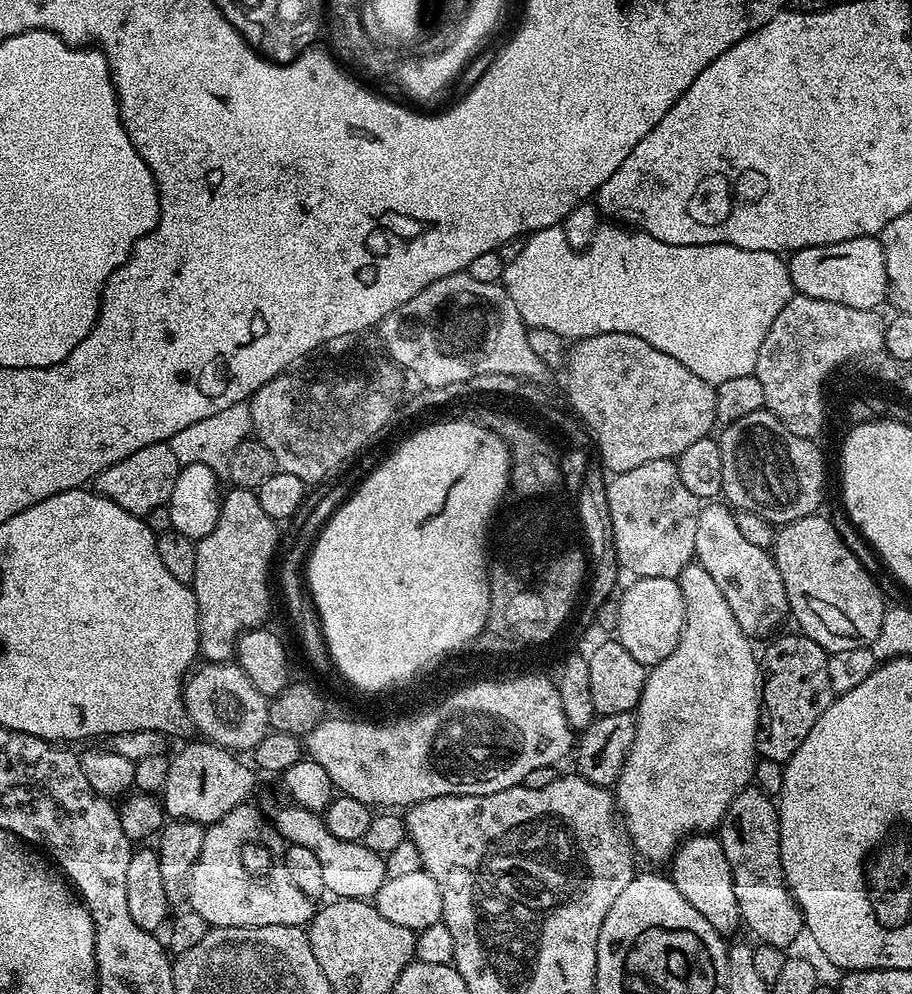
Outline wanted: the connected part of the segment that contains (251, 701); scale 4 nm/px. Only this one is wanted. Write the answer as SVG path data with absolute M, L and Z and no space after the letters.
M235 662L201 663L185 679L182 699L184 709L188 711L191 727L193 729L196 727L201 737L211 740L214 744L219 744L221 748L251 750L256 748L258 742L262 742L262 738L270 731L269 697L262 695L256 689L254 682L246 678L240 665Z

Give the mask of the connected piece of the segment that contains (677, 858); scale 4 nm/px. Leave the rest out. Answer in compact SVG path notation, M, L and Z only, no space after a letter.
M697 834L680 843L670 861L670 878L678 886L678 894L714 926L721 934L729 934L741 927L738 897L734 894L734 874L730 874L730 862L726 862L726 850L722 850L719 839L712 834Z

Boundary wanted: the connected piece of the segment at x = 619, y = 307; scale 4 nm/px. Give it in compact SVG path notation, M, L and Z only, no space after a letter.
M600 226L593 241L580 251L571 248L560 230L531 233L522 254L504 265L502 279L524 323L529 328L554 330L554 334L568 342L607 332L634 334L634 338L650 342L654 350L678 358L690 374L698 374L698 378L713 386L729 378L753 375L762 338L766 338L770 326L774 326L774 318L782 314L782 306L794 295L785 257L766 250L742 250L729 244L674 246L658 242L658 238L639 230L608 227L612 228Z

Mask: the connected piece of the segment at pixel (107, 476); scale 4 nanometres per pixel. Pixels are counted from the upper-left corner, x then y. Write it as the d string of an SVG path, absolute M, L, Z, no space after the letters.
M171 443L142 446L142 450L134 450L134 454L114 462L114 466L97 474L94 488L101 496L110 498L110 502L122 506L122 510L144 518L155 507L167 505L181 467L178 458L174 458Z

